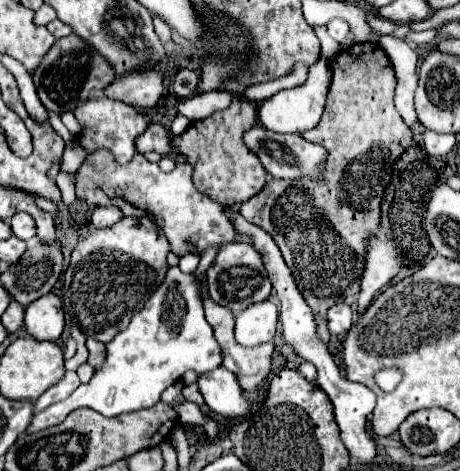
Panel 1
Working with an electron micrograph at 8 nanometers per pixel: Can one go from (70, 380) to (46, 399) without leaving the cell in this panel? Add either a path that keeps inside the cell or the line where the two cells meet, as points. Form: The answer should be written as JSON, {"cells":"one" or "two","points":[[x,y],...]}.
{"cells":"one","points":[[56,390]]}

